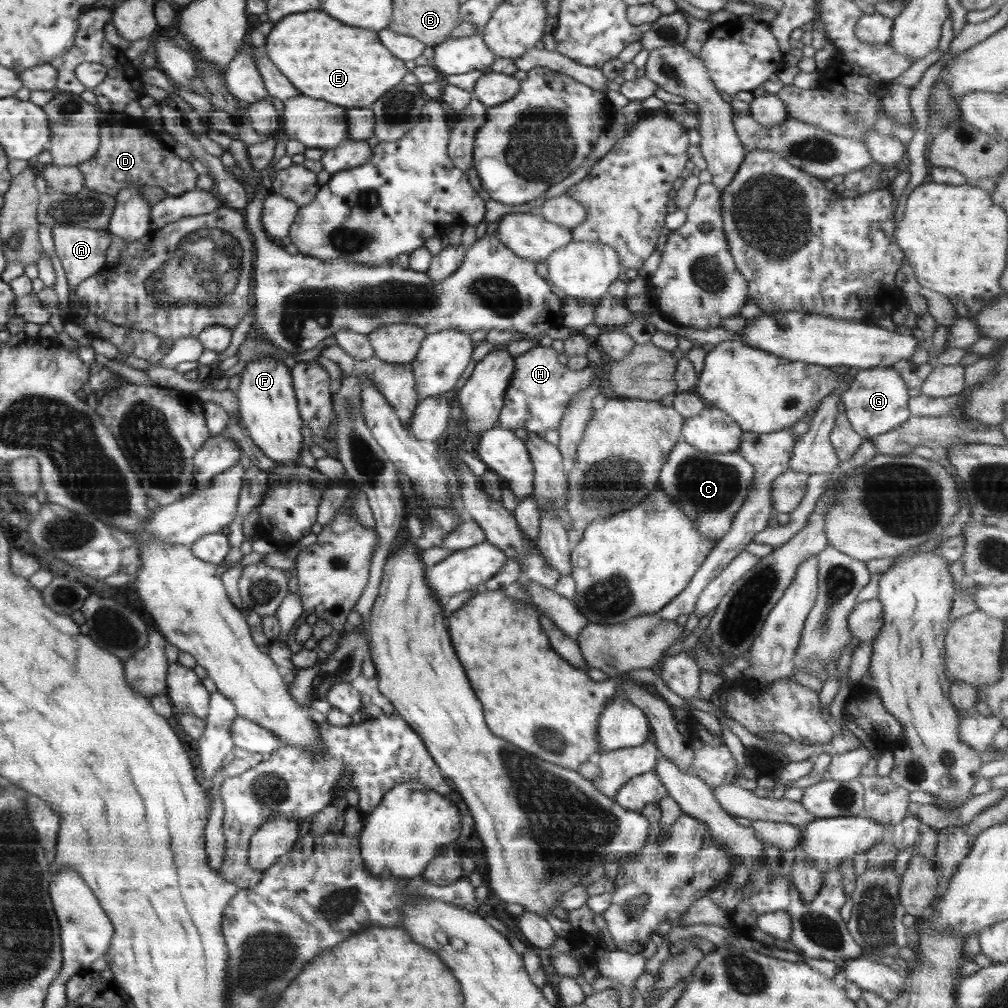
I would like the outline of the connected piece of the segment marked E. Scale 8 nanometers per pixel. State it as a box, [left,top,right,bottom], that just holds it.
[266,12,409,108]

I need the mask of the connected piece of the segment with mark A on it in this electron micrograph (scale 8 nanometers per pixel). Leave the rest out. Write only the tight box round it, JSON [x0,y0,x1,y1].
[51,225,110,324]

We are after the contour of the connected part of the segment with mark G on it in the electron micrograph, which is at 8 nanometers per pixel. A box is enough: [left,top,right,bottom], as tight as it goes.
[841,366,911,438]

